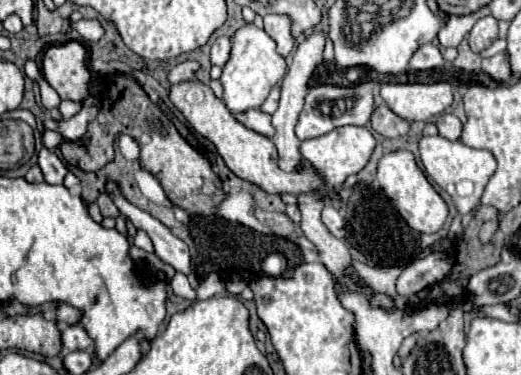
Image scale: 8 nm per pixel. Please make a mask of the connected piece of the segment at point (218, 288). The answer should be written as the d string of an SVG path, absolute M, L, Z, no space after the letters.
M209 273L209 277L197 289L197 299L209 299L223 293L225 293L225 283L221 281L221 277L217 273Z

